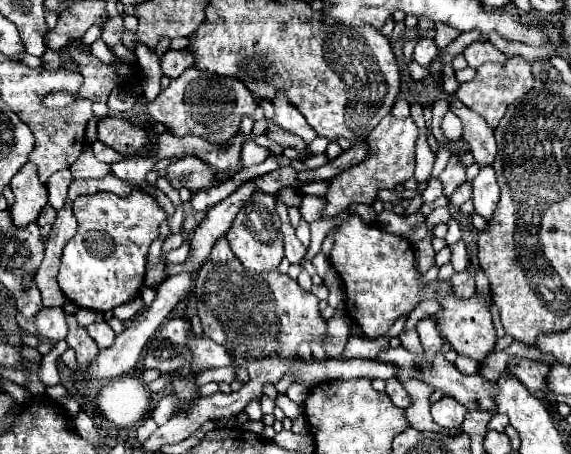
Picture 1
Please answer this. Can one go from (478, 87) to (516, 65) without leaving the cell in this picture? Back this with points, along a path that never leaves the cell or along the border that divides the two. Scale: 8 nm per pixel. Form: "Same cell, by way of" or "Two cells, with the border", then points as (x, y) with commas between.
Same cell, by way of (490, 82)

